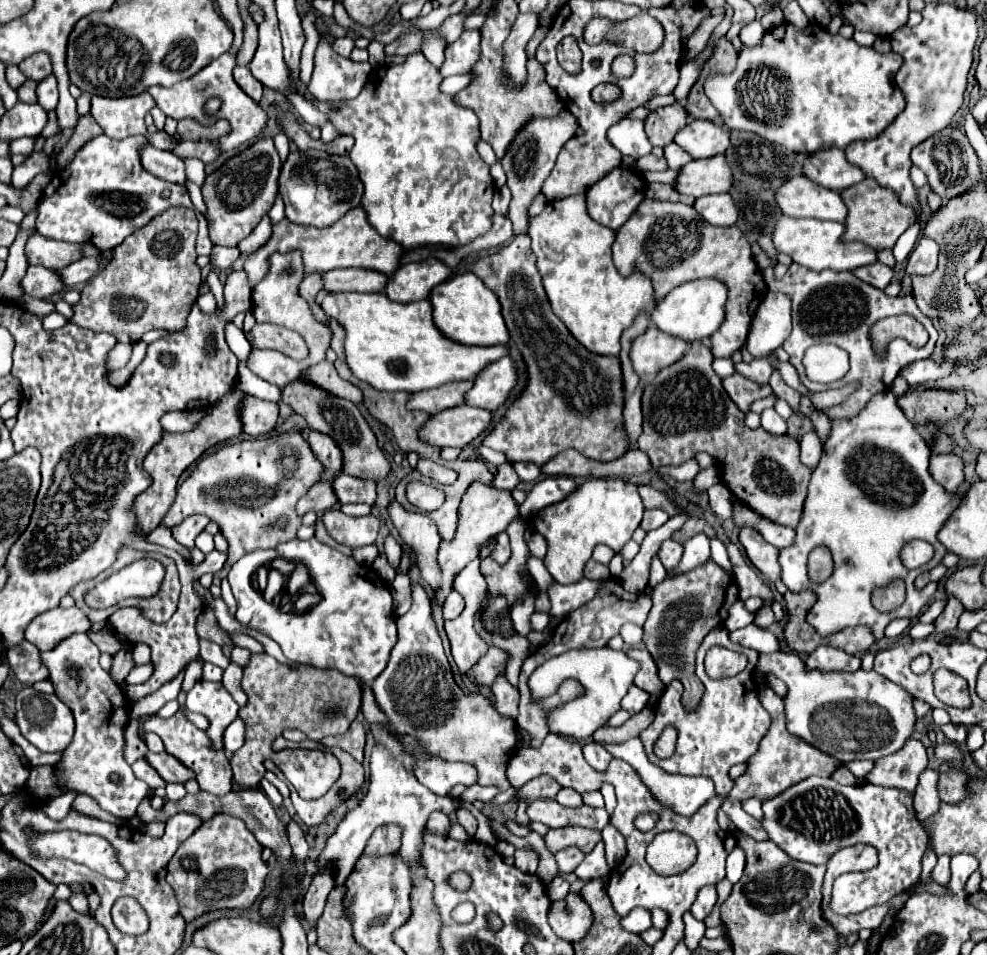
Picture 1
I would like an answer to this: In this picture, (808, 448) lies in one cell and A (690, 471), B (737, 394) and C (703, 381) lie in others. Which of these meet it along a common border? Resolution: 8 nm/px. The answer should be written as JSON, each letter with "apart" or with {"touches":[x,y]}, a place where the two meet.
{"A":"apart","B":"apart","C":{"touches":[800,459]}}

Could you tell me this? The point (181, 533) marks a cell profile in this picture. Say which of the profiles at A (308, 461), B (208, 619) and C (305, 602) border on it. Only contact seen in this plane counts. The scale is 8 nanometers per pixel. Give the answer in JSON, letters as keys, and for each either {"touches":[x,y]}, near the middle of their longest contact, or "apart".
{"A":{"touches":[190,515]},"B":"apart","C":"apart"}

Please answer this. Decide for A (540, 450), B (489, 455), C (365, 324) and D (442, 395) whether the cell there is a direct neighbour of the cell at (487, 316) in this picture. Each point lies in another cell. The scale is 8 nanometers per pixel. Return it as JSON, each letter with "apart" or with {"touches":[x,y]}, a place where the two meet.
{"A":{"touches":[498,302]},"B":"apart","C":{"touches":[453,340]},"D":"apart"}

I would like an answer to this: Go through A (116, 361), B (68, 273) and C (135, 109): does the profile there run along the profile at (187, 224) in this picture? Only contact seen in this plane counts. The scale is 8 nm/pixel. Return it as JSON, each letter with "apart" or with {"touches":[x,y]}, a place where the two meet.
{"A":{"touches":[124,343]},"B":{"touches":[88,280]},"C":"apart"}

